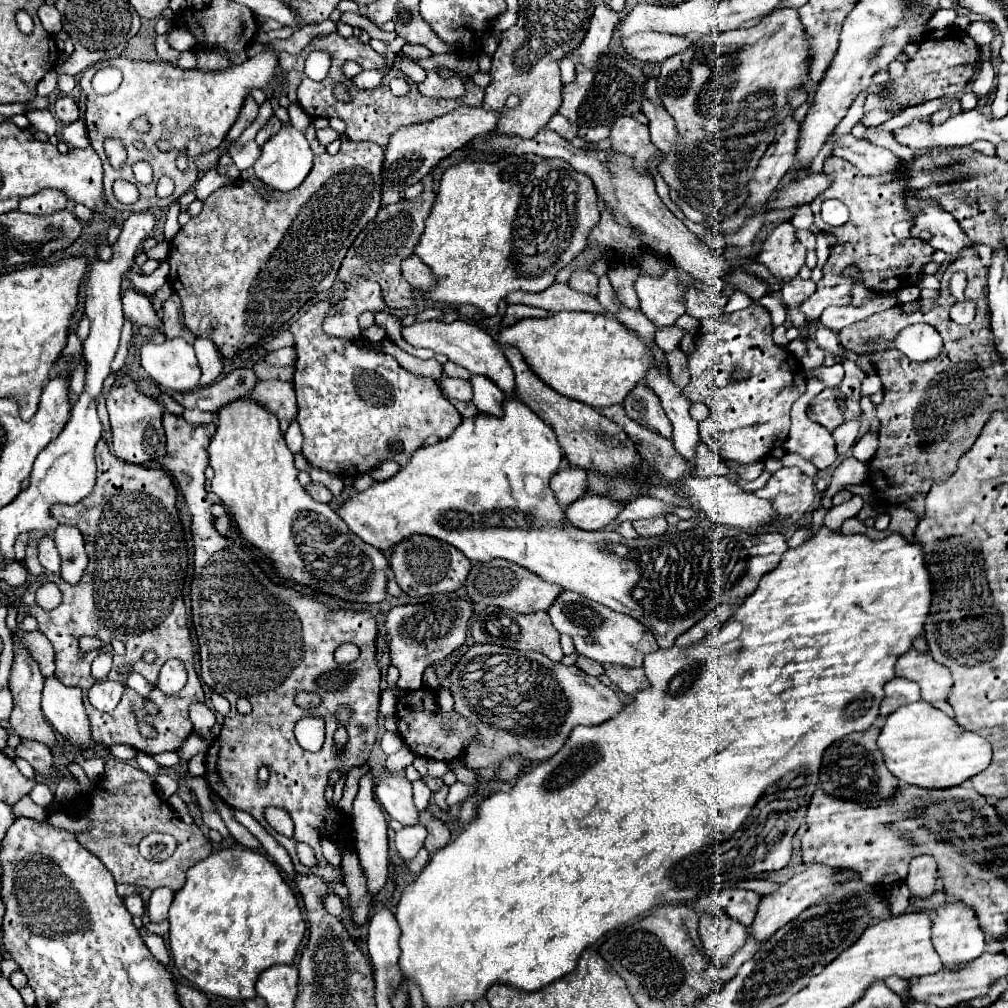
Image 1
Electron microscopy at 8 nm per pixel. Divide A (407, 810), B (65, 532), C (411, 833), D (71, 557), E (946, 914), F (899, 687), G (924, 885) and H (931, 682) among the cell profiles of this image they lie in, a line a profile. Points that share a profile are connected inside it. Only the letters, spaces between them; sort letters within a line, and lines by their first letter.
A
B D
C
E
F
G
H

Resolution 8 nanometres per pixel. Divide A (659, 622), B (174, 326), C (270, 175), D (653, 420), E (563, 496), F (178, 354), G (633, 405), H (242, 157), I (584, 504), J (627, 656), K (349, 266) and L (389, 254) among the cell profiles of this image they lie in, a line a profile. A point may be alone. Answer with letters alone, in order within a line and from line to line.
A
B
C
D G
E
F
H
I
J
K L

